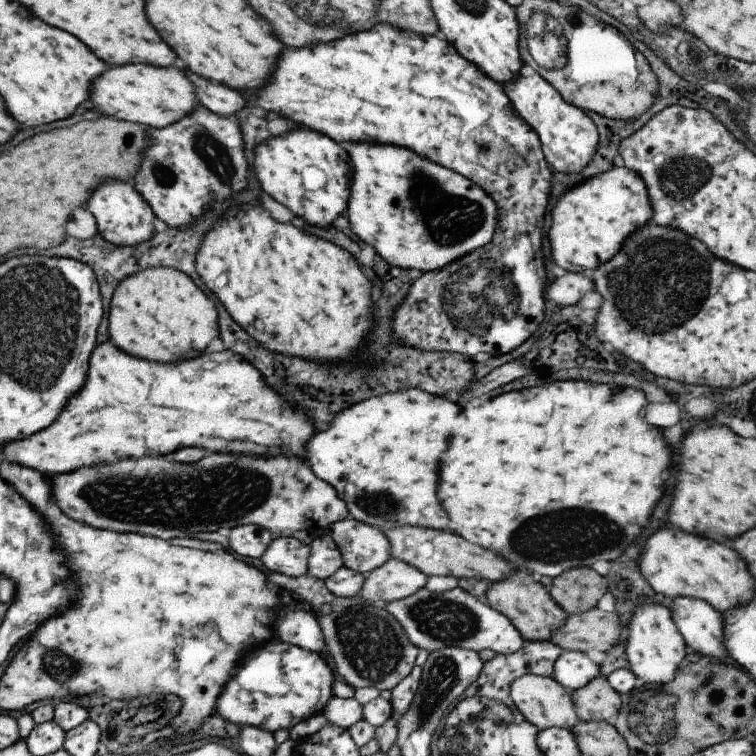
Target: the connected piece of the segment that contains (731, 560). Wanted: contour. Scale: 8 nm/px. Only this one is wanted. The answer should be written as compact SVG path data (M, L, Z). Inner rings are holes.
M659 528L653 532L637 556L637 566L643 582L654 592L671 598L703 600L720 613L737 606L737 602L747 602L747 598L753 596L753 580L749 580L743 560L737 560L731 548L681 530L673 532L669 528Z

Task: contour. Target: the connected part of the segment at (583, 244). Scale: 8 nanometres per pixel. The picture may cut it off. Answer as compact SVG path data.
M613 167L563 192L552 209L549 229L551 260L570 273L595 270L615 256L621 242L651 222L651 204L643 180L627 167Z

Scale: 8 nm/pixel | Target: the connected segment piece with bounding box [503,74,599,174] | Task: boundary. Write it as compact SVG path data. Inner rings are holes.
M538 74L519 75L510 83L503 85L503 88L509 98L510 106L537 134L541 152L554 172L577 174L587 166L599 142L599 134L593 120L577 106L565 102L559 92Z

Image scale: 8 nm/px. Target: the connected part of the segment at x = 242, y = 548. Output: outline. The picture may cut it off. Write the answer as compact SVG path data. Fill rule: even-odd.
M254 524L236 526L229 530L227 540L235 554L260 558L271 542L271 532Z

